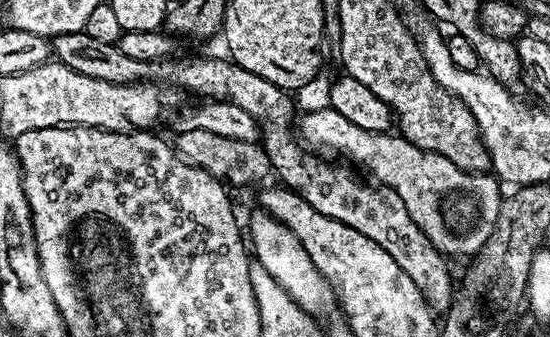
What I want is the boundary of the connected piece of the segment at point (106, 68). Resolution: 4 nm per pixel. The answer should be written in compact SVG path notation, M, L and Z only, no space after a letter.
M84 32L54 38L53 57L65 63L65 67L73 67L73 71L89 75L89 79L101 79L105 83L118 85L176 85L187 93L200 93L203 99L226 99L241 107L241 111L249 111L260 127L261 146L268 153L274 176L279 176L280 186L292 189L297 196L305 199L305 203L309 203L309 207L321 211L321 215L337 219L345 223L345 227L353 227L353 231L361 231L361 235L373 239L377 247L385 247L385 251L393 255L393 263L397 263L397 267L401 267L401 271L405 271L405 275L417 283L432 310L446 311L451 306L453 281L451 285L451 273L447 270L448 258L435 249L419 230L417 223L413 223L409 211L405 211L405 203L394 189L376 187L374 184L362 185L350 173L350 168L347 170L339 165L330 165L327 162L330 160L312 153L300 144L293 132L296 113L287 98L290 97L288 90L277 88L273 83L261 79L261 75L245 71L230 59L222 61L219 57L207 57L202 61L199 57L187 57L184 61L173 61L168 56L159 61L145 62L129 59L128 55L120 51L118 44L101 43Z

